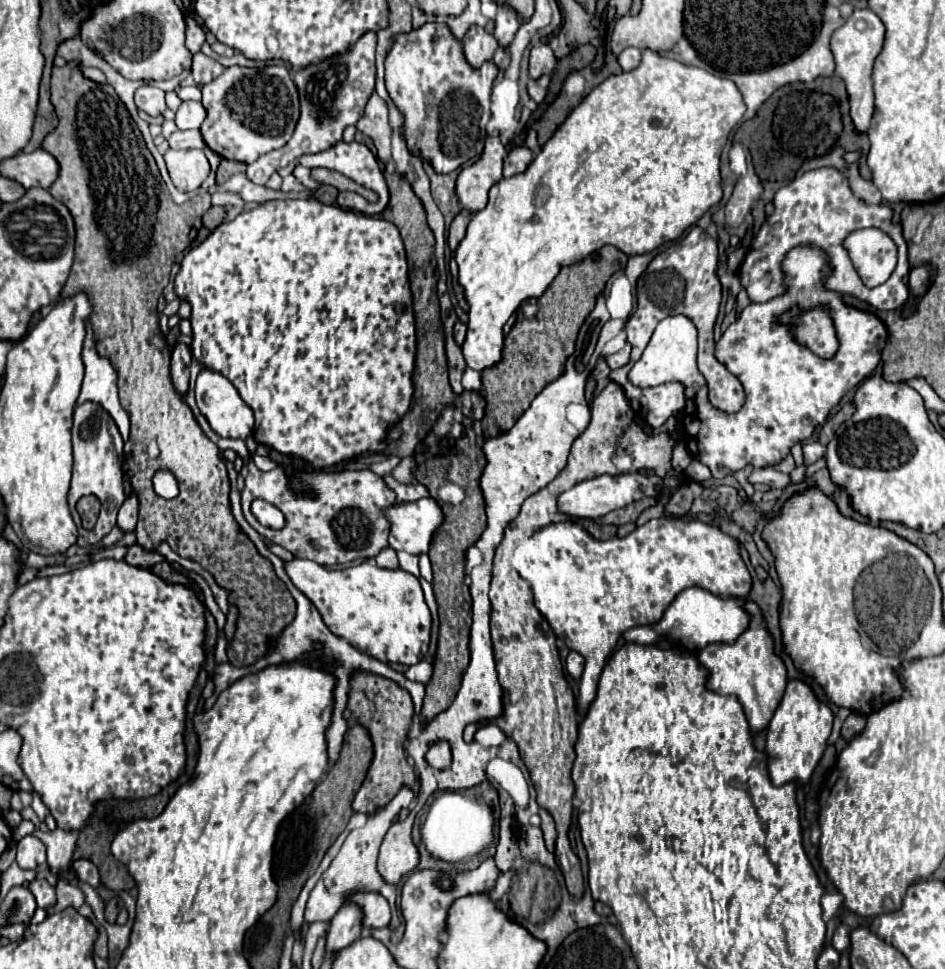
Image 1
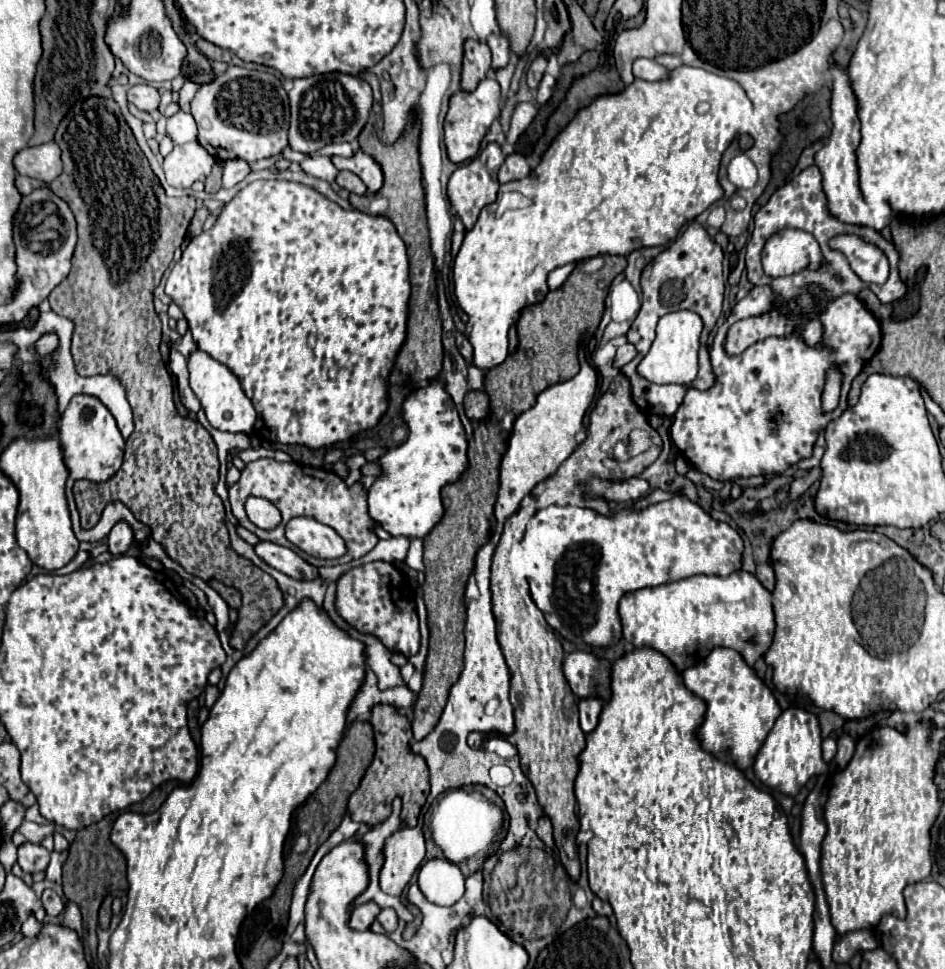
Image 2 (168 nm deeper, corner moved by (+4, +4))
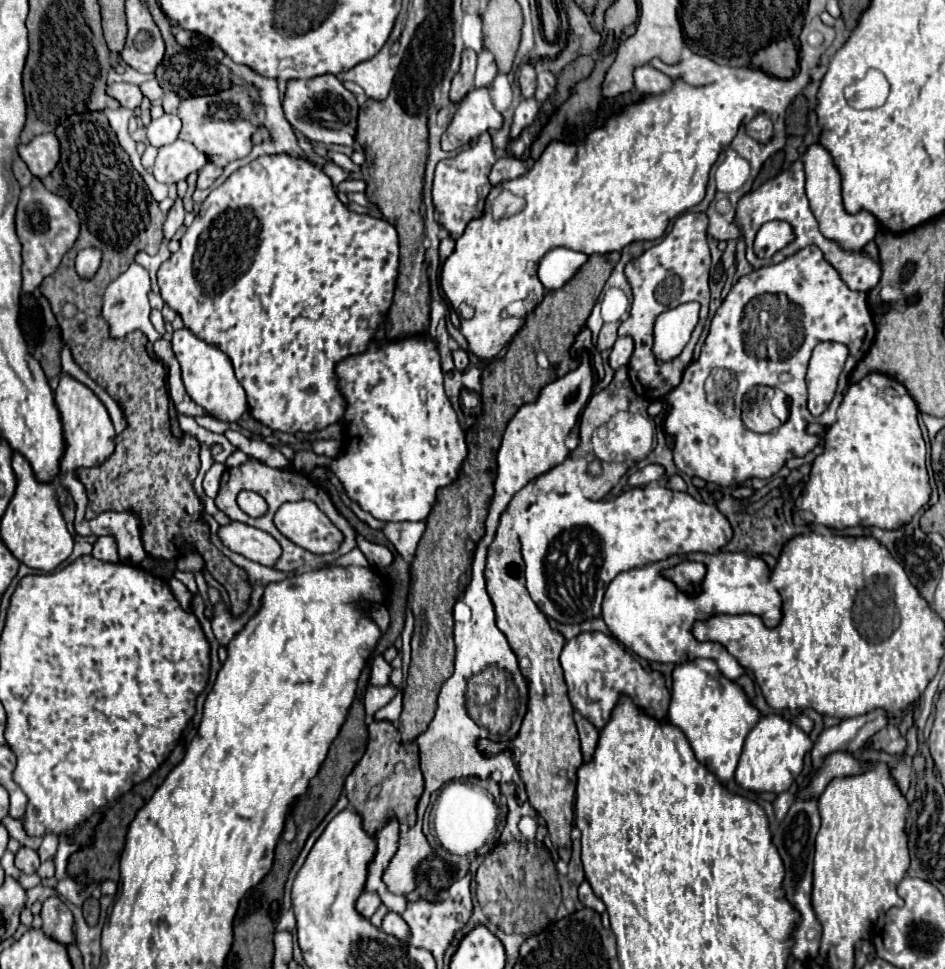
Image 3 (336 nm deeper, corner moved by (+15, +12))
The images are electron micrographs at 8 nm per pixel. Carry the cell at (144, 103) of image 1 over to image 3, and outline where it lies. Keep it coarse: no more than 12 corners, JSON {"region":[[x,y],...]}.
{"region":[[116,82],[106,86],[106,94],[122,108],[136,110],[142,104],[138,86]]}

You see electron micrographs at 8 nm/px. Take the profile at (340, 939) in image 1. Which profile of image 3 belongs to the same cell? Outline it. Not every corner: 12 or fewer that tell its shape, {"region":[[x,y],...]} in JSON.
{"region":[[362,892],[356,910],[364,918],[378,910],[380,896],[376,892]]}

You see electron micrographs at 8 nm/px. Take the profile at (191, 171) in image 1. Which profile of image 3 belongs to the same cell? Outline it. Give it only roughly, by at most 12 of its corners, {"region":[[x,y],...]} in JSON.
{"region":[[176,140],[158,150],[154,178],[178,184],[206,164],[194,144]]}

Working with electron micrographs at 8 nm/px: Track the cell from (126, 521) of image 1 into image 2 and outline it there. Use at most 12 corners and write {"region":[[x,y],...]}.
{"region":[[117,522],[109,532],[109,552],[123,554],[133,542],[127,522]]}

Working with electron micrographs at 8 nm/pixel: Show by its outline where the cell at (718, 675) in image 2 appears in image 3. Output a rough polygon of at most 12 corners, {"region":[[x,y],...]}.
{"region":[[712,660],[672,672],[668,722],[726,784],[760,720]]}

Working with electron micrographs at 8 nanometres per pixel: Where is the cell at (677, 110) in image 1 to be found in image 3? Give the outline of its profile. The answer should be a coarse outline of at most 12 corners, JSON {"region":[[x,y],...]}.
{"region":[[724,84],[552,142],[442,266],[492,360],[552,248],[658,240],[704,198],[744,118]]}

